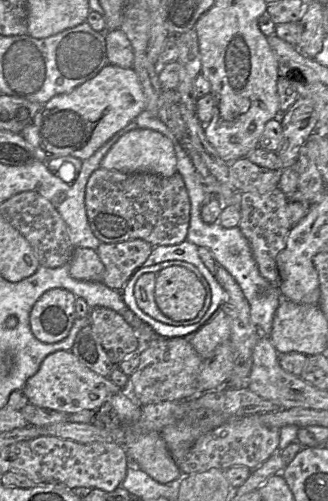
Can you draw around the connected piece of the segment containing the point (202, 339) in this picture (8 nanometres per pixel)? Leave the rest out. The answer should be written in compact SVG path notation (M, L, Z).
M220 308L205 325L189 336L196 352L203 358L209 358L223 342L230 340L231 322L225 309Z

